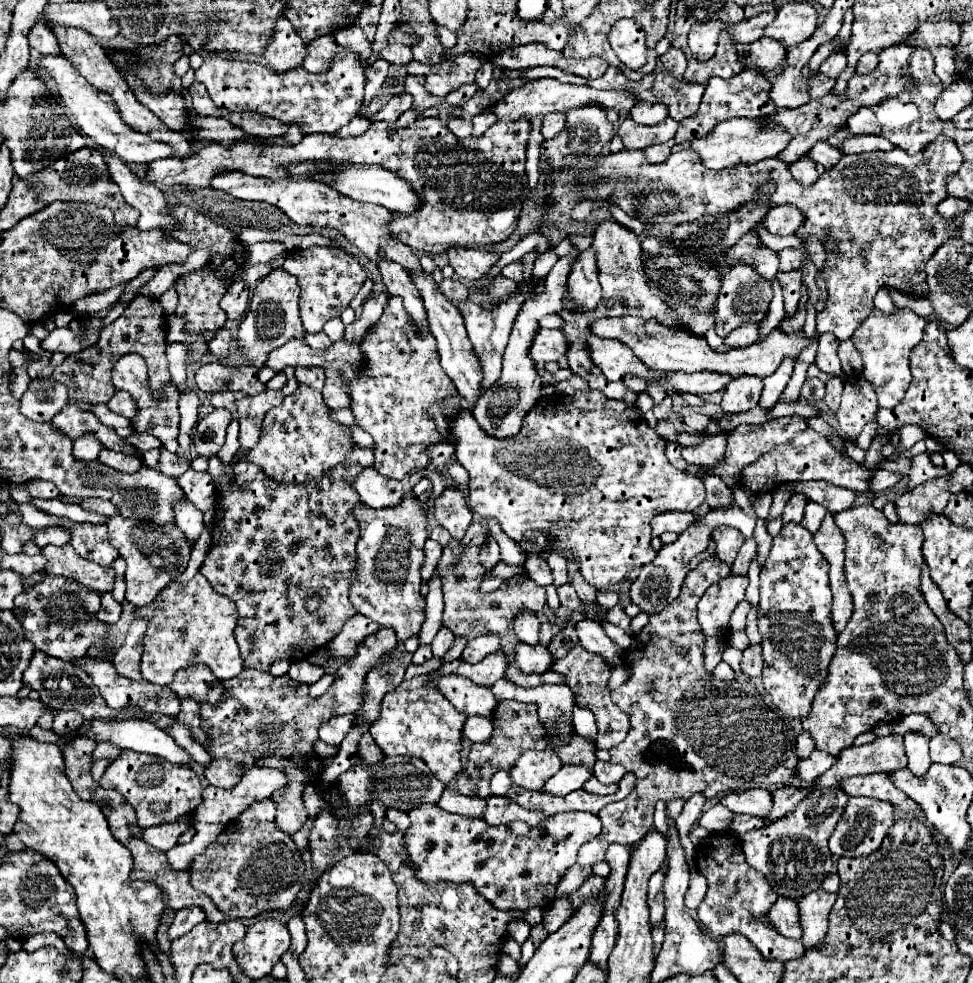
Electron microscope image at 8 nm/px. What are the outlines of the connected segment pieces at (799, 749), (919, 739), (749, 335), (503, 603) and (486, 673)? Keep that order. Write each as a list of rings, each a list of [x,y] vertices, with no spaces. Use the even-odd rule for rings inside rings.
[[[802,732],[800,736],[798,736],[798,744],[796,744],[796,756],[798,758],[808,758],[810,754],[812,754],[812,750],[816,748],[816,744],[814,744],[814,740],[812,740],[812,736],[808,734],[808,732]]]
[[[908,732],[904,736],[904,746],[906,746],[906,756],[908,756],[908,770],[914,774],[914,776],[924,776],[930,768],[930,756],[928,756],[928,742],[930,738],[922,736],[922,734],[914,734],[914,732]]]
[[[748,323],[732,330],[728,334],[728,338],[724,340],[724,344],[728,348],[742,348],[750,346],[758,340],[760,336],[759,323]]]
[[[474,522],[464,540],[456,544],[456,540],[450,540],[450,544],[444,548],[438,574],[442,576],[442,592],[444,592],[444,626],[452,628],[456,638],[462,638],[466,634],[476,632],[474,636],[480,634],[496,634],[504,636],[512,618],[516,616],[514,612],[530,610],[530,612],[540,612],[546,604],[546,592],[542,586],[538,586],[534,580],[528,576],[518,576],[504,580],[502,586],[490,594],[478,594],[480,588],[480,576],[484,574],[484,568],[478,562],[478,550],[486,540],[486,528],[482,528],[480,522]],[[460,552],[460,560],[458,560]]]
[[[500,650],[496,654],[486,656],[478,664],[466,664],[462,660],[452,660],[440,668],[440,674],[458,674],[474,682],[482,682],[482,686],[492,686],[498,678],[504,676],[508,668],[508,658]]]

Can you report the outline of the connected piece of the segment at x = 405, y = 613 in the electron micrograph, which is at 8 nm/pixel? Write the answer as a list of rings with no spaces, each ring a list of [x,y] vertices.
[[[404,498],[396,508],[372,510],[368,506],[354,508],[360,522],[358,570],[356,580],[350,586],[350,602],[356,612],[372,618],[380,626],[388,626],[396,632],[400,642],[418,636],[424,624],[424,598],[420,594],[420,566],[424,560],[426,542],[426,510],[416,498]]]

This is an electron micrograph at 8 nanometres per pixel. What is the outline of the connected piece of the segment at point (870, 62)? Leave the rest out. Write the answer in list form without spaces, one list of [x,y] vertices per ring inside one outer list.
[[[864,54],[860,60],[858,60],[858,72],[860,74],[868,74],[868,72],[872,72],[874,68],[876,68],[876,64],[878,64],[878,56],[876,54]]]

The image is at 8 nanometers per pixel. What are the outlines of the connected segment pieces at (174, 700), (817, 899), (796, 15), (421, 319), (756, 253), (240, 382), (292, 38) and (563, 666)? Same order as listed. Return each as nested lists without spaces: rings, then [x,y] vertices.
[[[82,656],[80,660],[70,660],[70,662],[76,664],[82,672],[88,672],[88,676],[98,686],[100,694],[104,696],[104,700],[106,700],[106,704],[110,708],[124,708],[128,704],[136,704],[136,706],[140,706],[146,712],[158,712],[158,714],[170,714],[170,716],[176,716],[180,712],[180,700],[168,686],[158,686],[158,684],[152,684],[152,682],[146,682],[146,680],[134,682],[130,678],[124,678],[124,676],[120,676],[116,672],[114,664],[108,658]]]
[[[822,888],[810,892],[798,900],[800,908],[800,926],[802,926],[802,944],[804,948],[814,948],[820,944],[828,932],[828,914],[834,906],[836,894],[828,894]]]
[[[788,2],[776,8],[776,20],[764,28],[764,36],[778,40],[782,46],[794,46],[810,38],[816,30],[818,14],[808,2]]]
[[[380,252],[378,268],[380,268],[382,280],[388,288],[388,294],[400,296],[408,316],[412,316],[412,320],[416,320],[416,328],[420,328],[420,332],[428,332],[428,318],[424,316],[424,302],[422,302],[418,288],[412,284],[410,274],[400,264],[386,260],[382,252]]]
[[[744,234],[738,244],[722,252],[720,264],[726,264],[726,270],[730,264],[752,264],[762,280],[774,280],[779,269],[777,253],[762,247],[758,235],[754,234]]]
[[[220,362],[204,364],[196,372],[196,384],[202,392],[218,390],[242,390],[244,394],[260,394],[264,384],[258,380],[256,366],[224,366]]]
[[[280,16],[276,22],[276,32],[272,32],[272,40],[268,40],[268,48],[262,52],[270,68],[288,70],[292,66],[302,64],[306,56],[305,43],[292,28],[292,24]]]
[[[576,644],[568,654],[566,658],[558,660],[554,664],[554,672],[566,676],[568,680],[568,686],[574,690],[574,696],[576,696],[576,702],[580,706],[586,706],[594,712],[596,716],[596,726],[598,726],[598,734],[596,734],[596,746],[598,748],[614,748],[616,744],[620,744],[628,730],[630,730],[630,724],[628,724],[628,716],[610,700],[610,692],[606,688],[608,684],[608,678],[610,678],[610,668],[606,666],[604,660],[600,660],[600,656],[596,656],[594,652],[588,652],[584,648],[580,648],[580,644]]]

